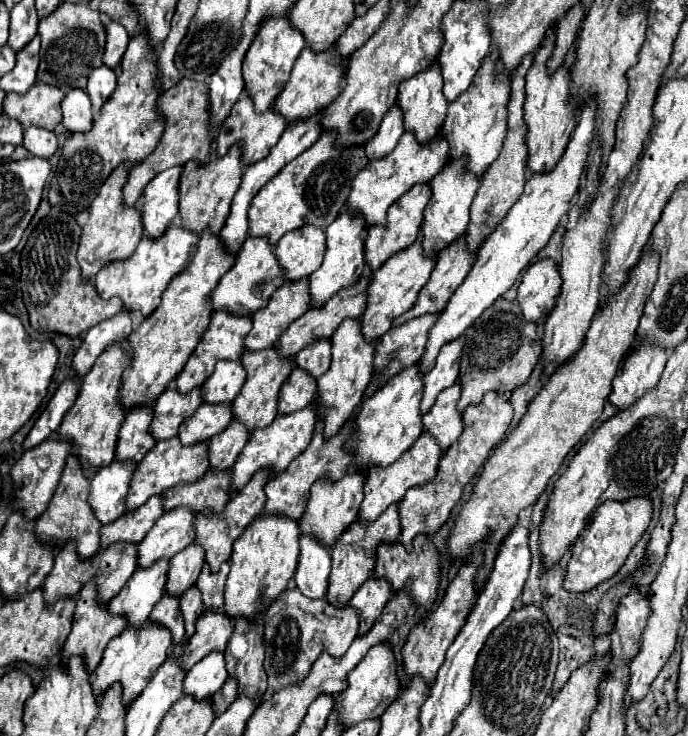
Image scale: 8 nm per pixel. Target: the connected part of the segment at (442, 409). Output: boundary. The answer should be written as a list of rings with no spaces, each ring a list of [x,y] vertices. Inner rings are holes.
[[[456,382],[448,390],[442,390],[434,406],[424,416],[424,432],[430,432],[440,442],[442,450],[456,442],[464,430],[462,412],[458,412],[456,408],[460,400],[460,390],[462,390],[460,382]]]

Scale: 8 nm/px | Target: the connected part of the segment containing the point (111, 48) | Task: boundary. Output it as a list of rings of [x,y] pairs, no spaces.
[[[108,22],[106,26],[106,50],[104,50],[104,64],[108,68],[118,68],[122,62],[122,56],[128,46],[128,32],[124,26],[116,22]]]

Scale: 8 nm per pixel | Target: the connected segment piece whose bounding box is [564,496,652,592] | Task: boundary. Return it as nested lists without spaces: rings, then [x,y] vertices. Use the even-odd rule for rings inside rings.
[[[636,496],[636,498],[628,498],[628,500],[610,500],[604,502],[600,506],[600,510],[596,510],[582,534],[582,546],[594,550],[596,558],[590,566],[584,564],[570,564],[566,568],[566,580],[564,580],[564,588],[572,590],[572,592],[588,592],[594,586],[598,586],[600,582],[612,578],[622,564],[626,562],[630,550],[634,548],[634,544],[642,538],[642,534],[646,532],[648,524],[652,520],[652,500],[648,496]]]

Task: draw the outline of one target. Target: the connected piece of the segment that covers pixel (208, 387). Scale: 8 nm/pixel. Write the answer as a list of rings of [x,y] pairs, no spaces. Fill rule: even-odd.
[[[220,360],[212,376],[204,382],[204,402],[232,402],[246,382],[246,370],[240,360]]]

